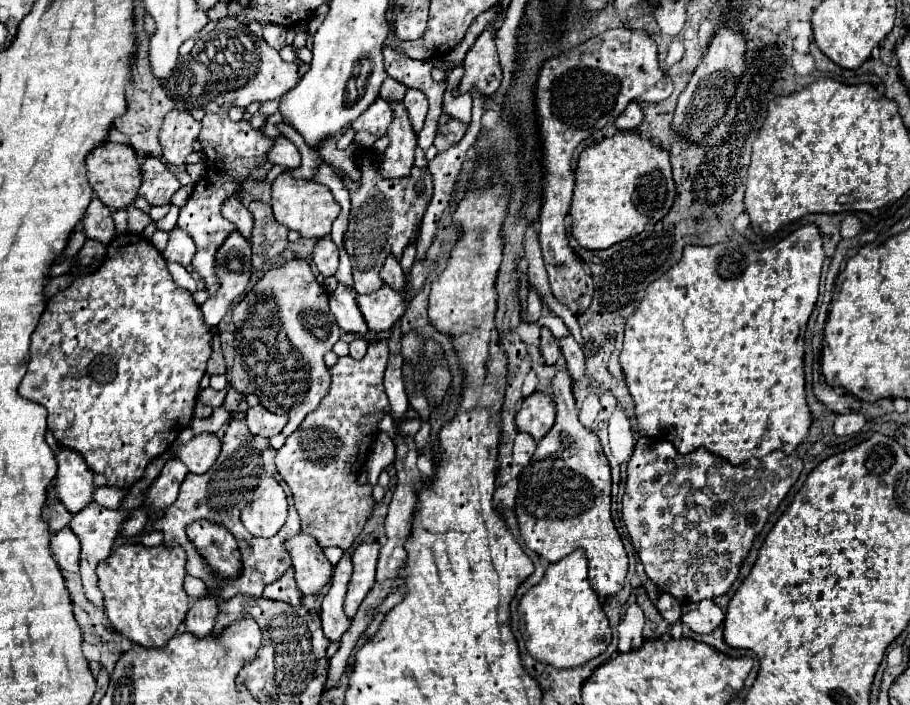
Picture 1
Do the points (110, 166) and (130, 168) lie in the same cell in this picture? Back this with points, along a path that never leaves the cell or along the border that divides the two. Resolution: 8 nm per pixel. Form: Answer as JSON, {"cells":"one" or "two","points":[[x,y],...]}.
{"cells":"one","points":[[120,171]]}

